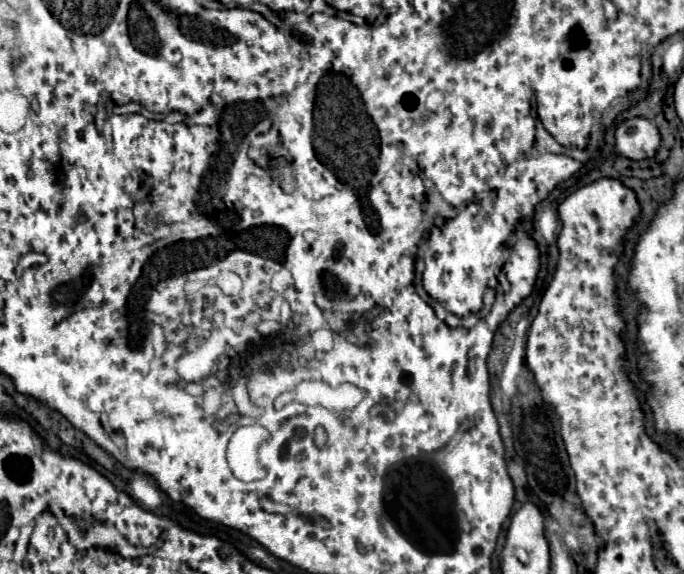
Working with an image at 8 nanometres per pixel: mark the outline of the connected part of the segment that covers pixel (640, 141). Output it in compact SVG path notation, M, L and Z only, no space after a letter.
M628 118L616 126L616 148L622 156L632 160L652 158L660 146L658 128L646 118Z

